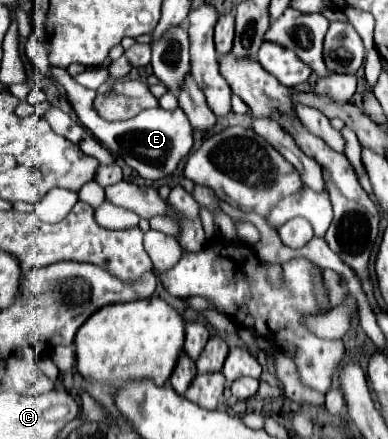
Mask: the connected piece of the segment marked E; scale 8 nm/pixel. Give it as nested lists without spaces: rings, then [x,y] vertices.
[[[49,65],[49,69],[51,69],[51,79],[65,87],[69,103],[71,103],[73,111],[79,117],[79,123],[85,129],[89,129],[97,137],[97,141],[113,157],[123,159],[143,179],[157,181],[157,179],[169,177],[175,171],[177,163],[191,151],[191,145],[193,145],[193,127],[191,127],[189,119],[185,117],[185,113],[181,109],[177,109],[177,111],[165,111],[165,109],[157,107],[157,109],[141,111],[137,117],[133,117],[129,121],[113,121],[111,123],[111,121],[105,121],[105,119],[101,119],[97,115],[97,111],[93,107],[93,99],[95,99],[95,91],[93,89],[87,89],[87,87],[75,83],[71,79],[71,75],[67,73],[67,69],[63,69],[63,67]]]

